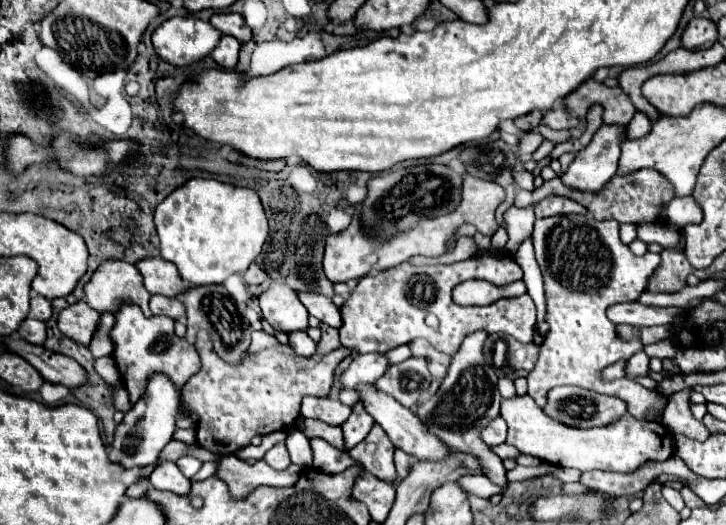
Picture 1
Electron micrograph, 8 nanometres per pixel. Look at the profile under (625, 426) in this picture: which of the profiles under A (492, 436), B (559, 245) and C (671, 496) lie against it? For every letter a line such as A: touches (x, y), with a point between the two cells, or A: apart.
A: touches (507, 427)
B: touches (533, 400)
C: apart

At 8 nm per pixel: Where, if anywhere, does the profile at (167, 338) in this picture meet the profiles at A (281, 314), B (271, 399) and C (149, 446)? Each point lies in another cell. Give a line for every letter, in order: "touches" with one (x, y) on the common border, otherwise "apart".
A: apart
B: touches (199, 368)
C: touches (148, 383)

